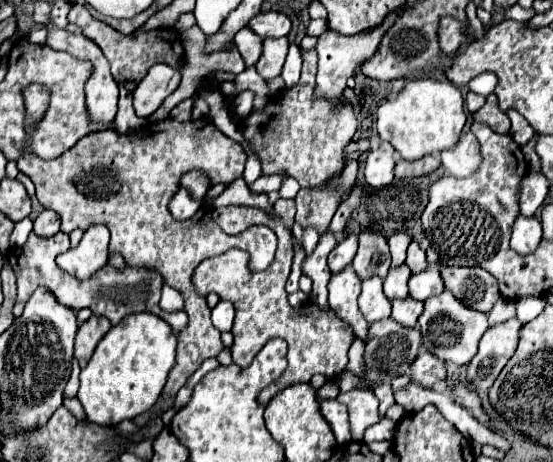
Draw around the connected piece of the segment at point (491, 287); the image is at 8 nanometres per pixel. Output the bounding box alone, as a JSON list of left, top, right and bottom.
[440,268,500,314]

